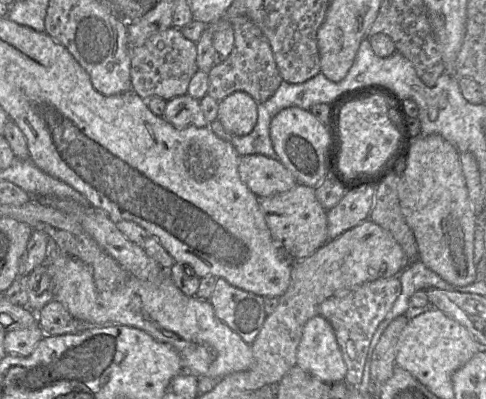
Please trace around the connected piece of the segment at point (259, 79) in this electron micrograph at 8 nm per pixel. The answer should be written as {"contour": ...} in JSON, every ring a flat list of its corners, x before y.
{"contour":[[239,16,231,20,234,31,234,45,227,59,214,65,209,71,208,92,220,102,234,92,249,94,258,104,271,98,283,79,278,70,271,45,261,29,249,18]]}

